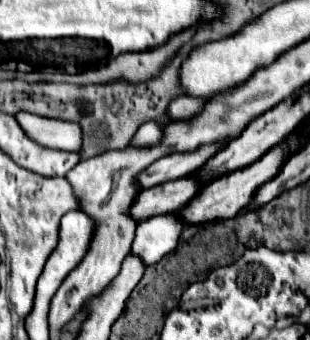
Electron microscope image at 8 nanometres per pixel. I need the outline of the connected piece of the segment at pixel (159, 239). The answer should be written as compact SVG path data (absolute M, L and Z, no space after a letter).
M177 214L149 218L137 224L137 236L133 240L131 254L139 256L145 266L157 264L157 260L175 250L181 232L183 222Z

